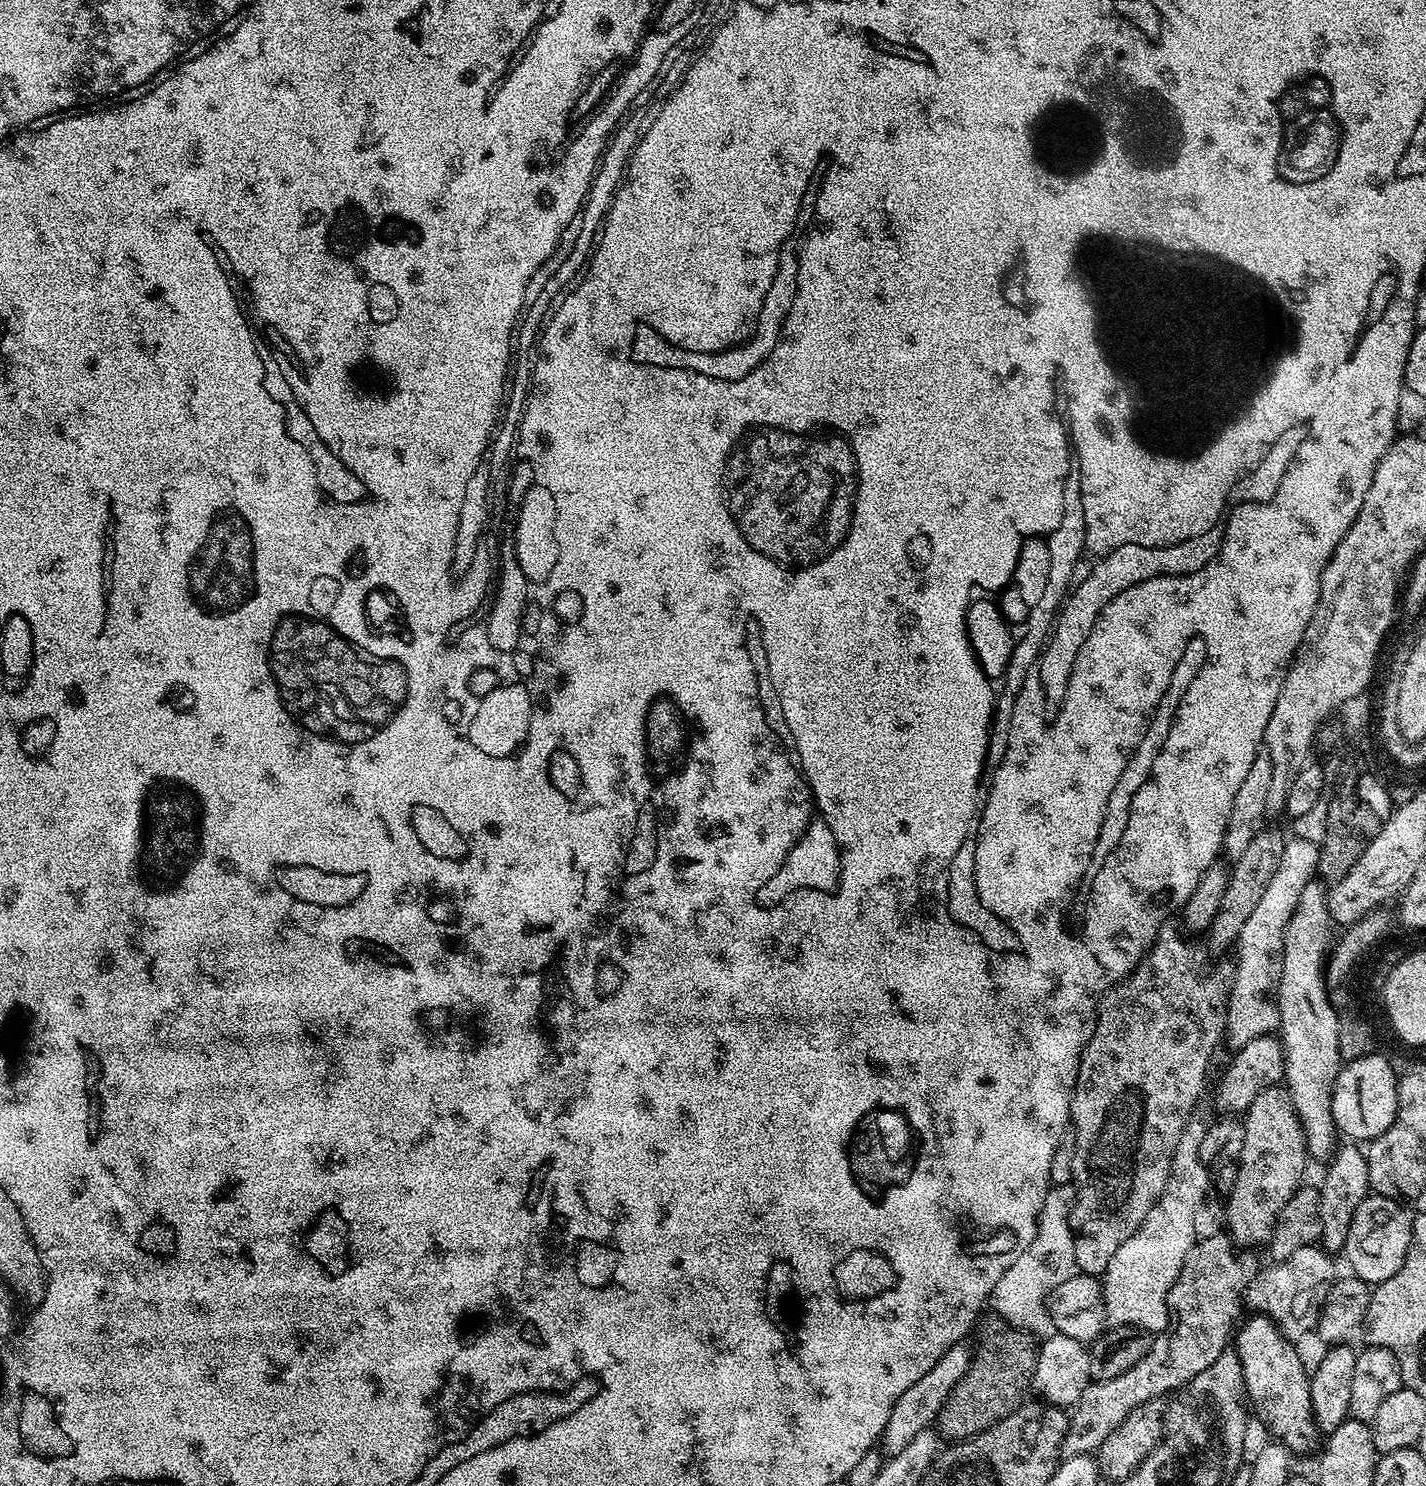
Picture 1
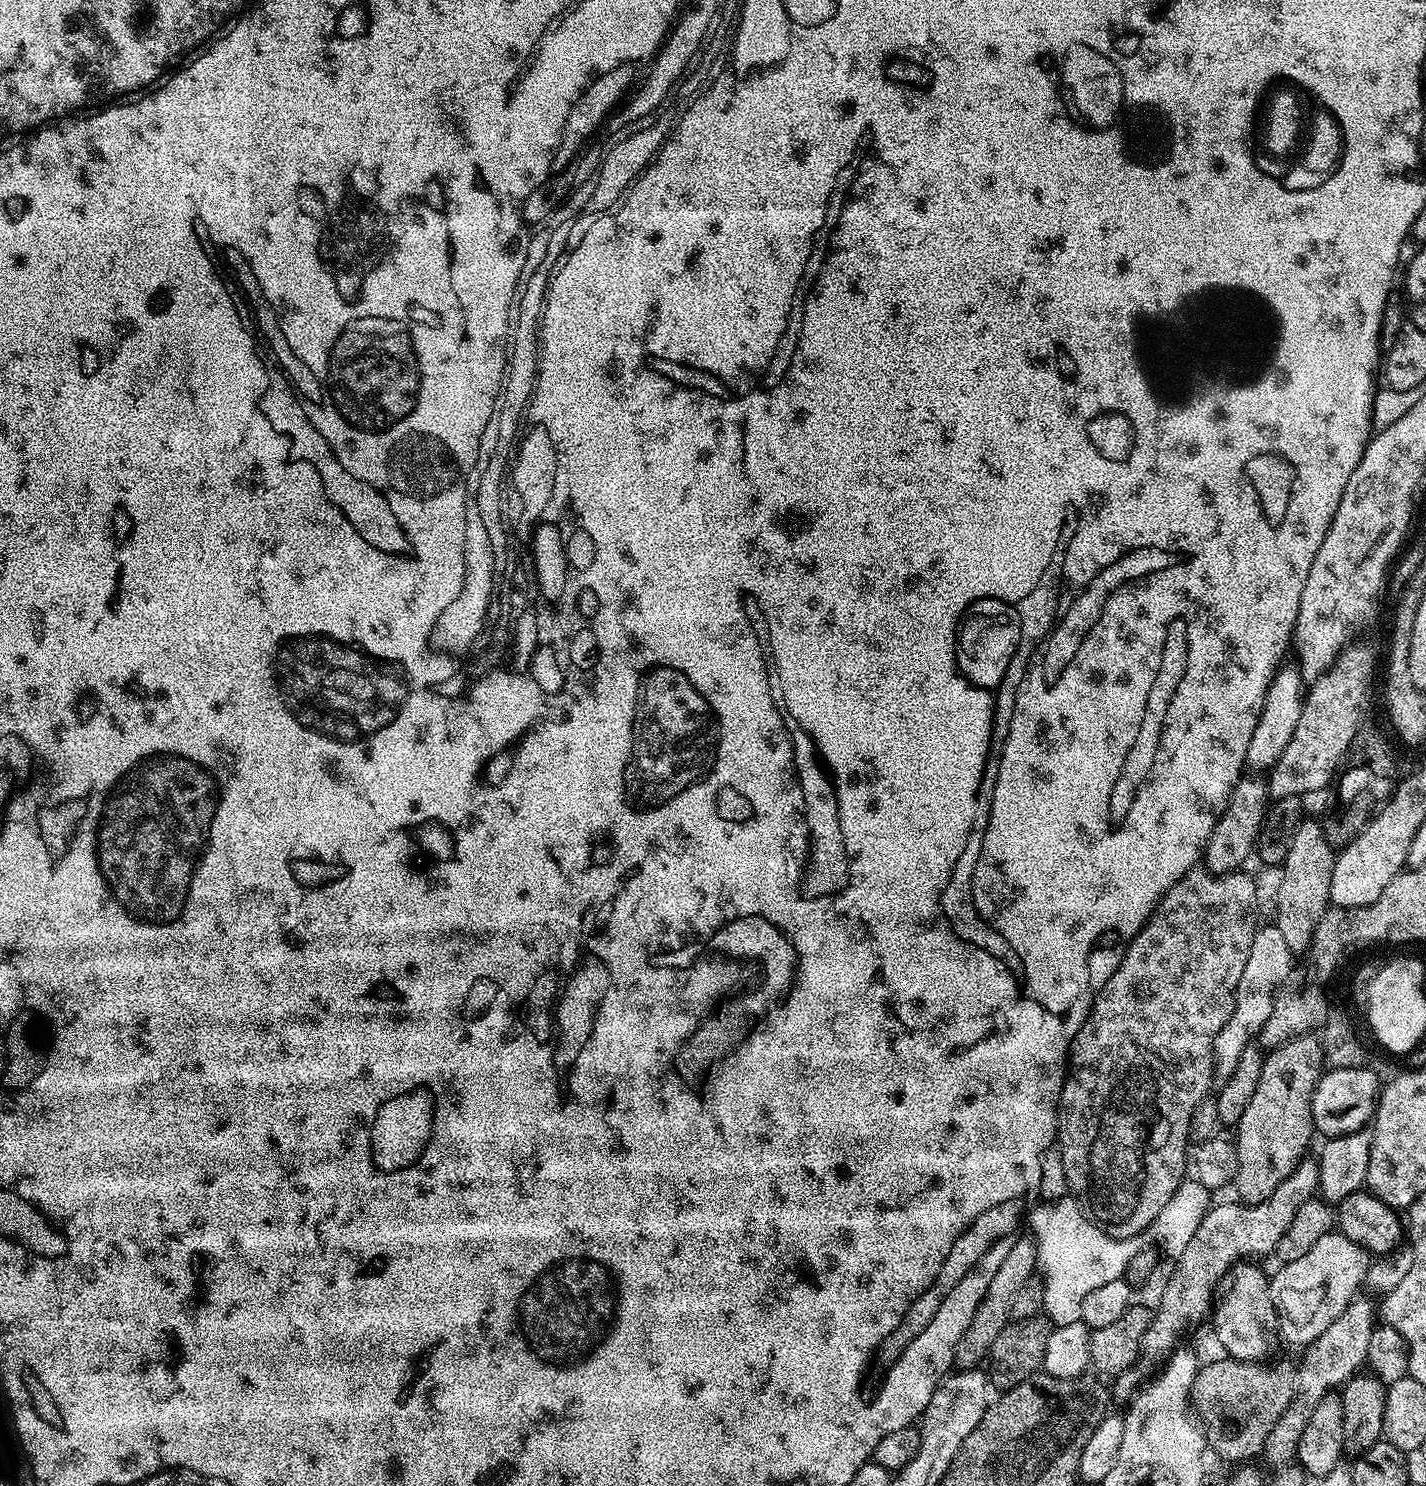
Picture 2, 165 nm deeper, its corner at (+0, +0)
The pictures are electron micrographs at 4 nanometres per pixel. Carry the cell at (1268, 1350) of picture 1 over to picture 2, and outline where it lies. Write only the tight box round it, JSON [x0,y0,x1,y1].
[1210,1262,1278,1362]

